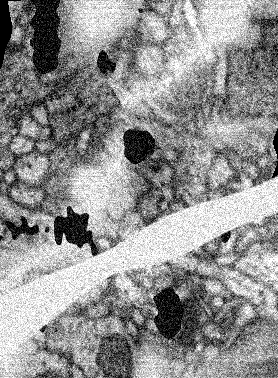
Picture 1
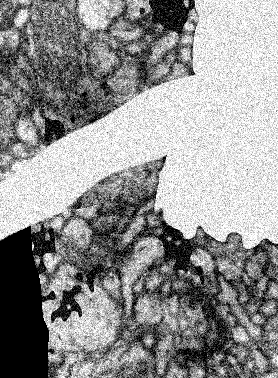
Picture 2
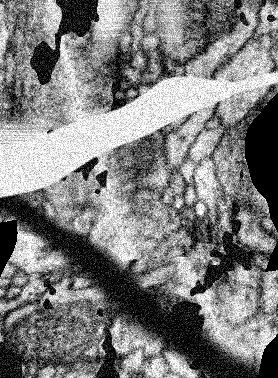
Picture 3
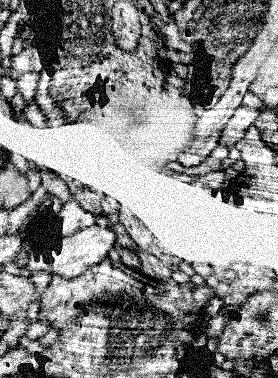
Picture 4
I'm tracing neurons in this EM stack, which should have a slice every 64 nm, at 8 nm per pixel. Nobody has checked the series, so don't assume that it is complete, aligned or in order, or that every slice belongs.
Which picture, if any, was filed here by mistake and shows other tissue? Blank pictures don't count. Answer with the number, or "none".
none

